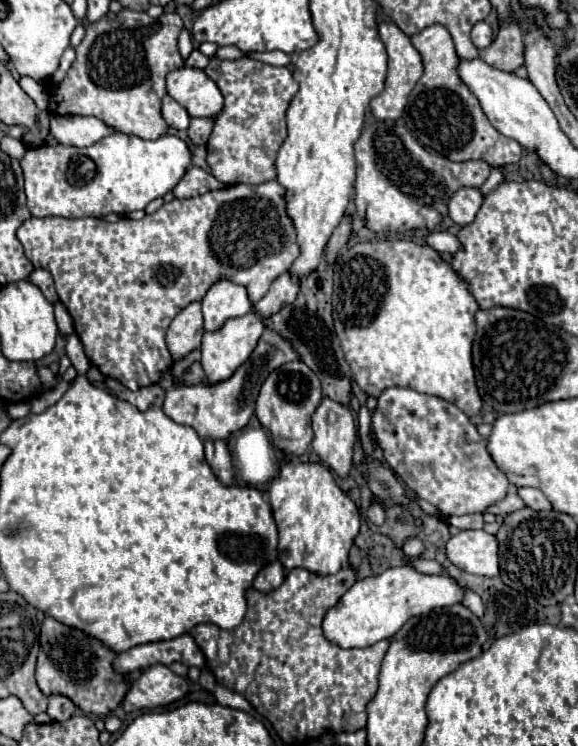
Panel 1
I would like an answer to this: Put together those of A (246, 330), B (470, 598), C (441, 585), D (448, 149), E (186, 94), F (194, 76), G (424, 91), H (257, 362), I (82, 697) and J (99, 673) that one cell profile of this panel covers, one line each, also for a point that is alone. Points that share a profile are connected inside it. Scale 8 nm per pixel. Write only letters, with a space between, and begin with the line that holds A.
A
B
C
D G
E F
H
I J

